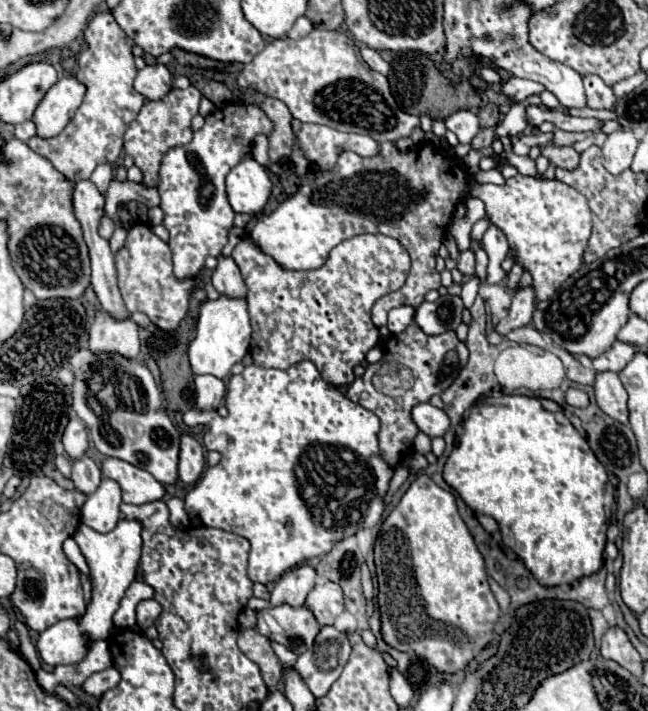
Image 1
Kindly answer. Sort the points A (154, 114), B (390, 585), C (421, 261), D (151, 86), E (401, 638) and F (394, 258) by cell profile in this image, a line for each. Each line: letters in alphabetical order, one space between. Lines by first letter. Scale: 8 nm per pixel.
A
B E
C
D
F

